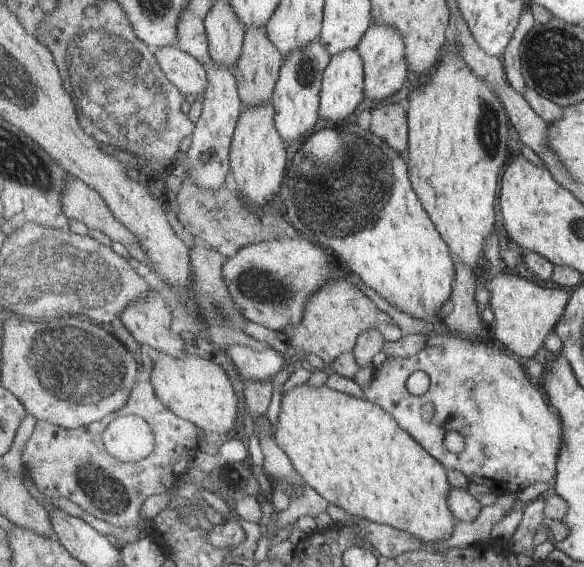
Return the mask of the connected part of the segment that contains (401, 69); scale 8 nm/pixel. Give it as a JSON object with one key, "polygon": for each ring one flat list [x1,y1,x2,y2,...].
{"polygon":[[373,24,365,32,358,46,361,60,364,62,365,98,375,102,384,102,385,98,395,93,406,94,408,88,407,76,409,65,405,58,405,42,397,28,385,24]]}

